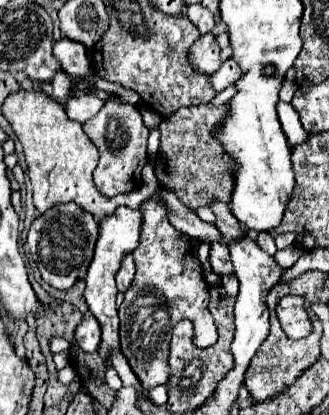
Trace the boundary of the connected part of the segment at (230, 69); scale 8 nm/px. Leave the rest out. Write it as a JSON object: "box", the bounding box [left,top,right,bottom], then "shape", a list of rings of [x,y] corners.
{"box":[211,59,241,93],"shape":[[[225,59],[221,69],[211,75],[211,85],[213,85],[215,93],[221,93],[225,87],[233,85],[235,79],[239,79],[239,75],[241,75],[241,69],[231,59]]]}

